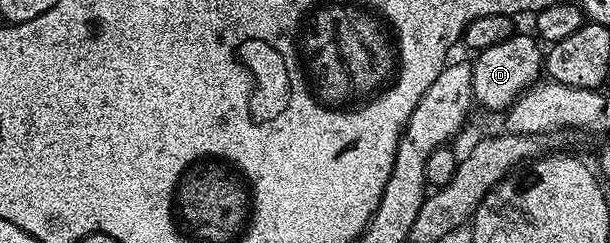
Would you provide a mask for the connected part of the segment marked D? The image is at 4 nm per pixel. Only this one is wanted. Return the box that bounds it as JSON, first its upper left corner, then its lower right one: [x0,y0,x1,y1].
[471,33,545,112]

